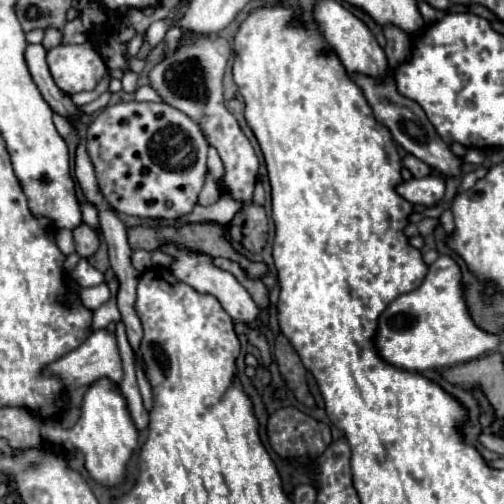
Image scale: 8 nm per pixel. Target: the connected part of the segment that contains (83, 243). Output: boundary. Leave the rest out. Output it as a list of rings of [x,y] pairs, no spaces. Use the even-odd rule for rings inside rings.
[[[82,222],[73,230],[76,252],[85,258],[92,256],[99,248],[99,237],[97,233],[88,228],[89,226]]]

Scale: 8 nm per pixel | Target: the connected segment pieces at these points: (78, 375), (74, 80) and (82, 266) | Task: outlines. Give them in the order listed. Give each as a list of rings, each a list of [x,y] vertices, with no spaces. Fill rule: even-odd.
[[[95,330],[79,348],[63,356],[61,360],[49,364],[45,368],[45,374],[55,374],[65,382],[67,390],[75,390],[79,386],[91,386],[101,378],[107,378],[115,384],[121,384],[123,380],[123,364],[121,364],[121,354],[117,348],[115,334],[109,330]]]
[[[91,42],[57,46],[49,50],[47,66],[55,84],[67,94],[93,90],[107,70],[103,58]]]
[[[85,258],[75,266],[73,270],[73,280],[79,286],[99,286],[103,282],[103,274],[99,270],[95,270]]]

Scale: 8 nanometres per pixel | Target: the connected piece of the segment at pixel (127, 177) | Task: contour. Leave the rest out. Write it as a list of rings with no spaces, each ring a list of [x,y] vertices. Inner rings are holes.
[[[121,102],[107,106],[87,130],[87,152],[97,172],[97,180],[103,196],[109,204],[123,214],[141,216],[141,218],[165,218],[177,220],[193,212],[199,192],[205,186],[207,168],[207,150],[209,144],[203,138],[201,130],[189,116],[169,108],[163,102]]]

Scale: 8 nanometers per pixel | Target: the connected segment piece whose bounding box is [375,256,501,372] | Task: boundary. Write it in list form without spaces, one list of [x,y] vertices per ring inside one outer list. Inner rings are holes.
[[[439,256],[431,266],[421,286],[395,298],[379,316],[379,328],[375,334],[377,354],[391,366],[401,370],[429,370],[449,368],[483,356],[501,342],[499,336],[491,336],[479,330],[461,294],[461,272],[453,258]]]

